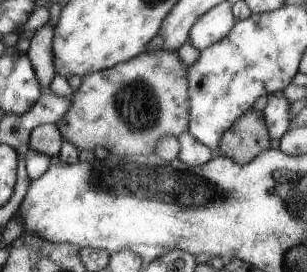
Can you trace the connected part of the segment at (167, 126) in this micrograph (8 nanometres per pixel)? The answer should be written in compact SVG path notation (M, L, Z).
M151 49L143 53L137 54L135 57L128 59L127 61L118 63L109 69L103 69L103 71L97 71L97 73L91 73L87 75L85 79L82 79L81 86L73 94L73 103L71 103L71 109L68 109L65 117L61 117L57 121L57 129L61 132L61 137L65 141L69 141L71 145L75 145L79 151L94 151L96 147L103 147L109 151L109 153L115 153L115 155L149 155L154 153L155 145L159 143L161 137L176 137L179 139L179 135L188 132L189 125L189 81L187 79L187 72L190 67L182 62L175 49Z

